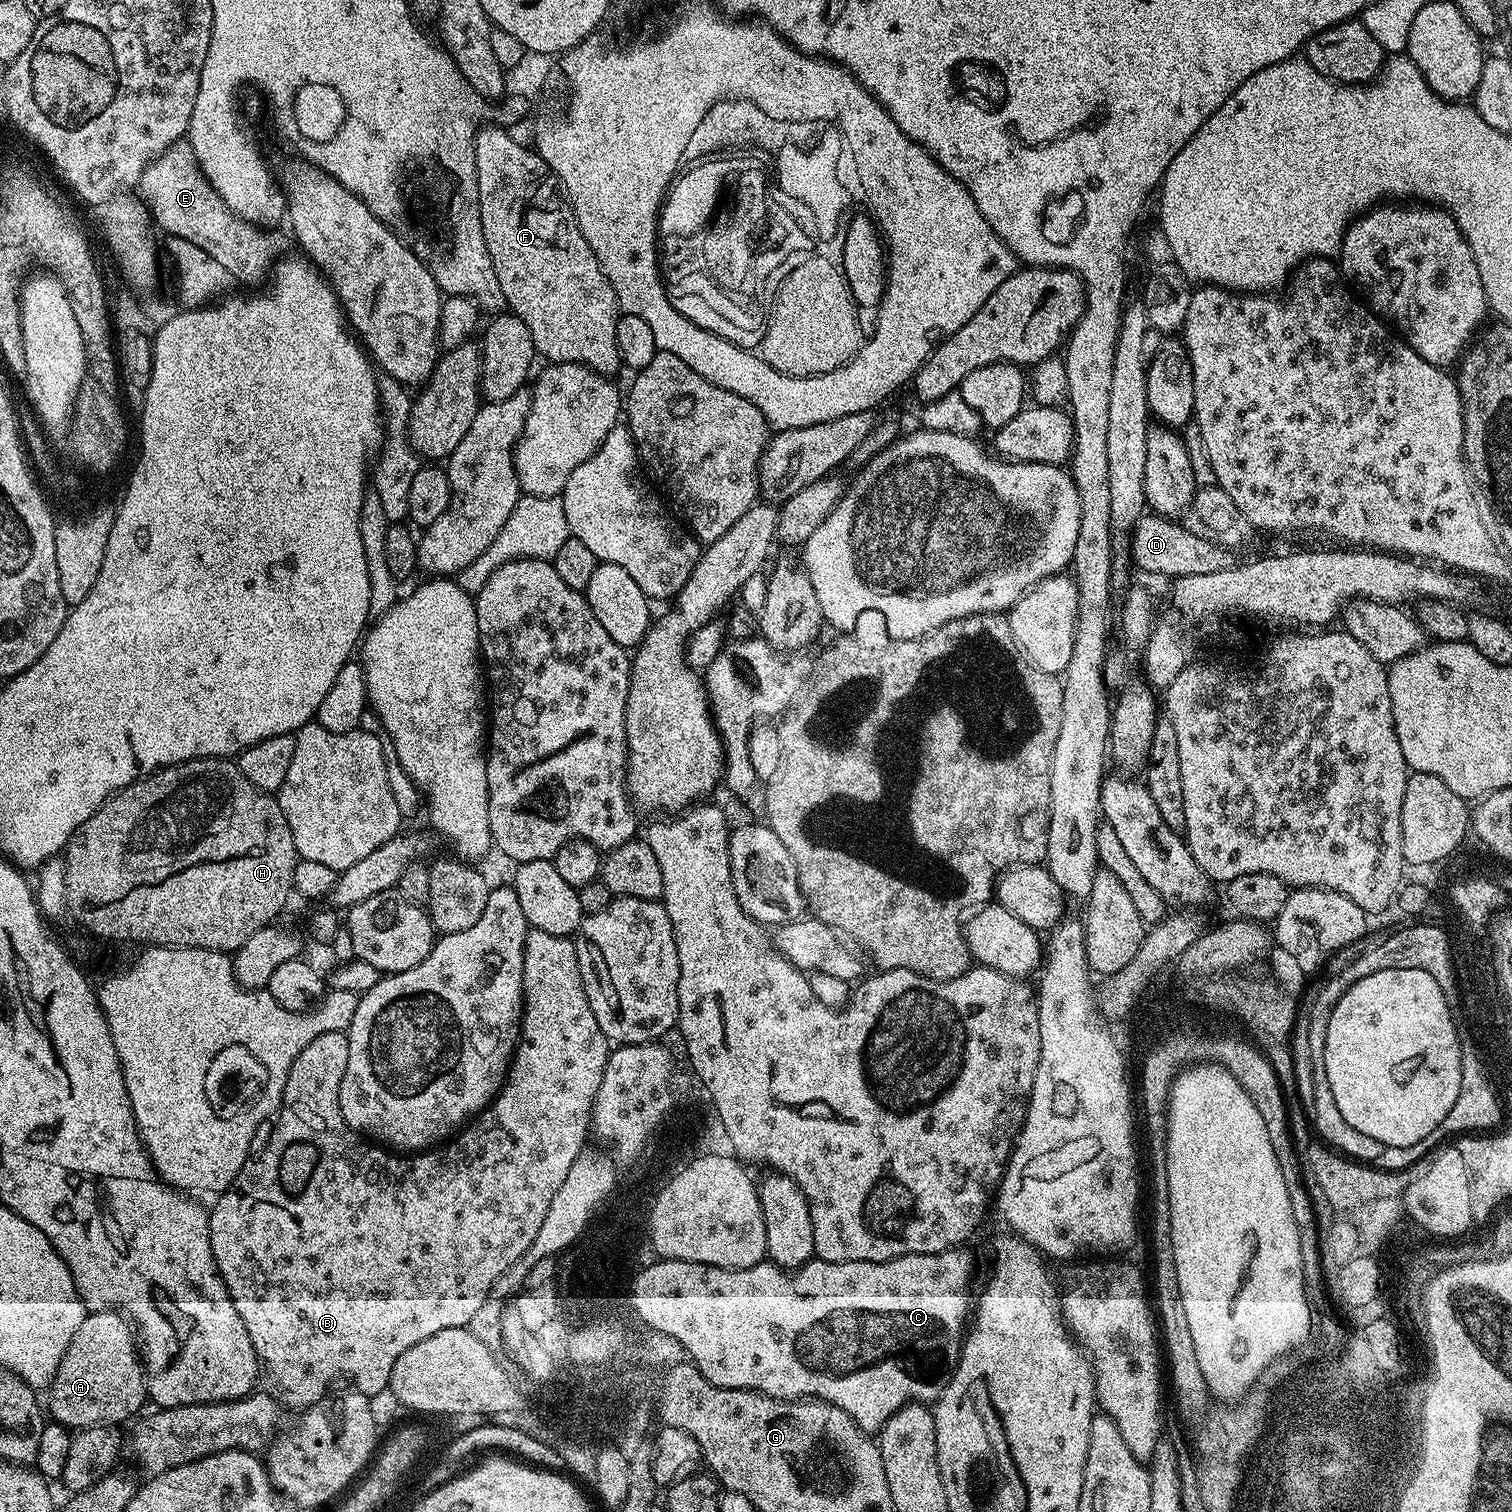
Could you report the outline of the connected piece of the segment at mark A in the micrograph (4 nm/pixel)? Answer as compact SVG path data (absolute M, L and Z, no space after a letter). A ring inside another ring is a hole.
M96 1310L85 1315L82 1326L72 1339L72 1344L56 1367L56 1374L50 1381L46 1396L46 1412L57 1424L63 1424L69 1430L94 1428L97 1426L120 1426L140 1407L146 1404L146 1369L138 1351L138 1340L123 1315L112 1310Z

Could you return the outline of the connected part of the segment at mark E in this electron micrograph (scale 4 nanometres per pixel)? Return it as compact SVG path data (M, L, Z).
M185 138L179 140L162 153L154 163L148 164L140 179L139 189L146 190L144 200L149 210L149 215L165 231L168 236L176 236L188 240L188 242L199 246L201 250L215 259L217 263L223 265L227 271L236 279L237 283L248 284L250 286L260 283L269 277L275 262L280 257L287 255L292 247L291 237L285 232L278 232L276 228L265 228L256 224L248 223L240 216L236 216L226 202L222 201L209 180L202 174L201 167L198 166L197 158L194 157L193 146Z

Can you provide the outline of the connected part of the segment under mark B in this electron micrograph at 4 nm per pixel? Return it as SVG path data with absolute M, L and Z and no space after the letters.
M534 928L529 931L524 947L522 1039L517 1043L512 1062L508 1066L504 1087L500 1089L496 1099L459 1135L449 1139L441 1147L445 1147L441 1152L424 1150L401 1158L395 1151L369 1142L344 1121L338 1102L342 1074L346 1074L346 1058L350 1058L348 1037L344 1032L318 1034L318 1038L314 1038L314 1042L310 1042L310 1046L306 1046L306 1050L302 1050L298 1058L294 1058L290 1074L286 1078L284 1098L271 1125L272 1133L269 1134L264 1149L260 1153L257 1151L242 1166L229 1188L215 1197L213 1204L216 1205L208 1212L210 1246L216 1268L224 1279L229 1298L234 1302L234 1310L238 1310L246 1326L259 1363L263 1367L265 1364L269 1374L288 1391L284 1396L285 1401L283 1400L285 1405L293 1404L299 1410L304 1410L321 1403L329 1395L328 1387L339 1376L368 1376L369 1389L372 1392L389 1387L392 1367L402 1353L442 1330L463 1328L470 1324L474 1314L493 1295L492 1287L499 1282L500 1275L503 1277L516 1260L527 1254L546 1219L551 1199L558 1193L558 1188L565 1181L574 1160L585 1150L584 1139L589 1139L590 1136L594 1098L598 1094L598 1086L602 1086L602 1074L606 1070L609 1051L610 1041L598 1026L598 1018L594 1018L594 1010L590 1010L590 1002L586 998L575 939L546 934L546 930Z

